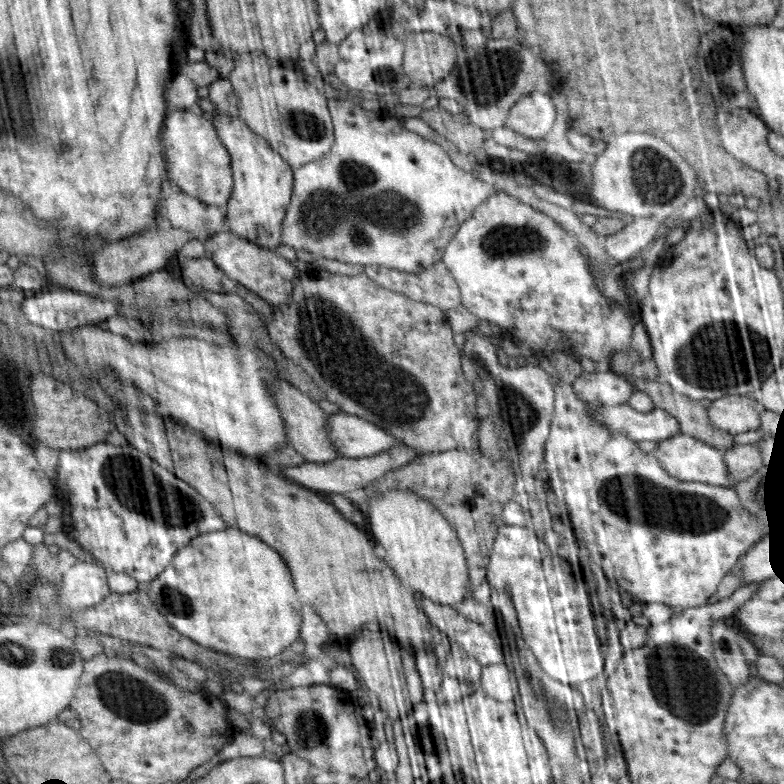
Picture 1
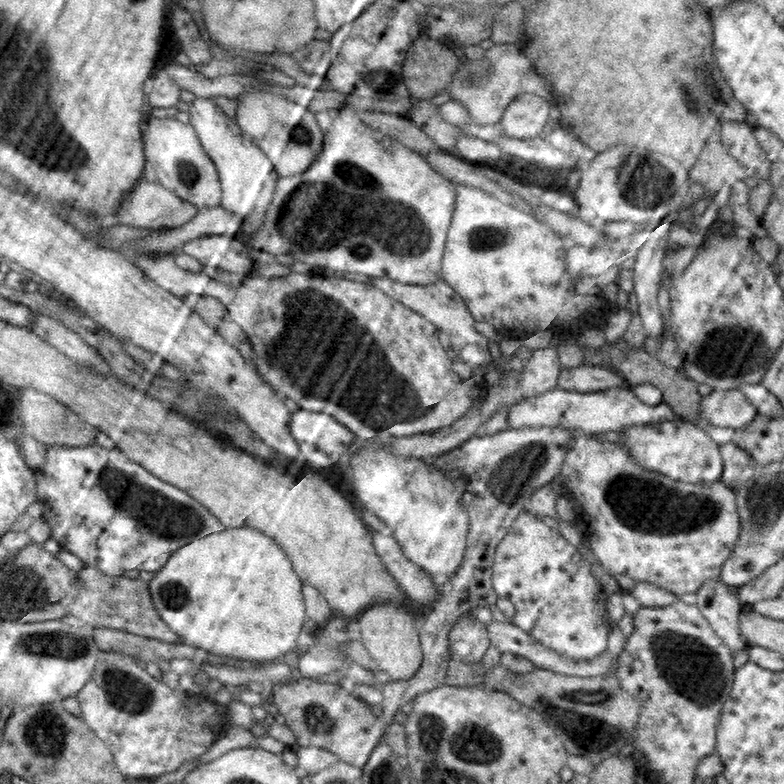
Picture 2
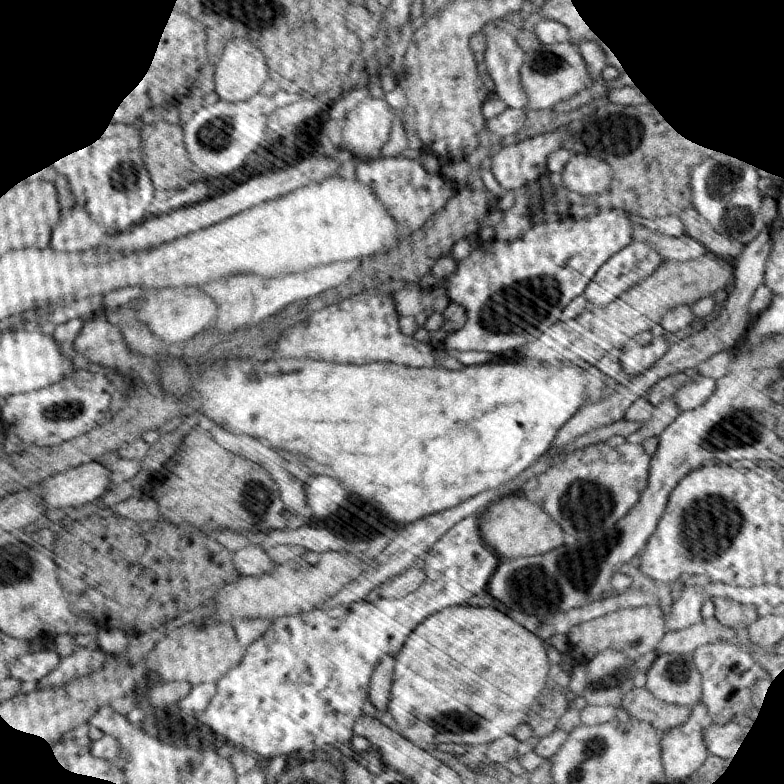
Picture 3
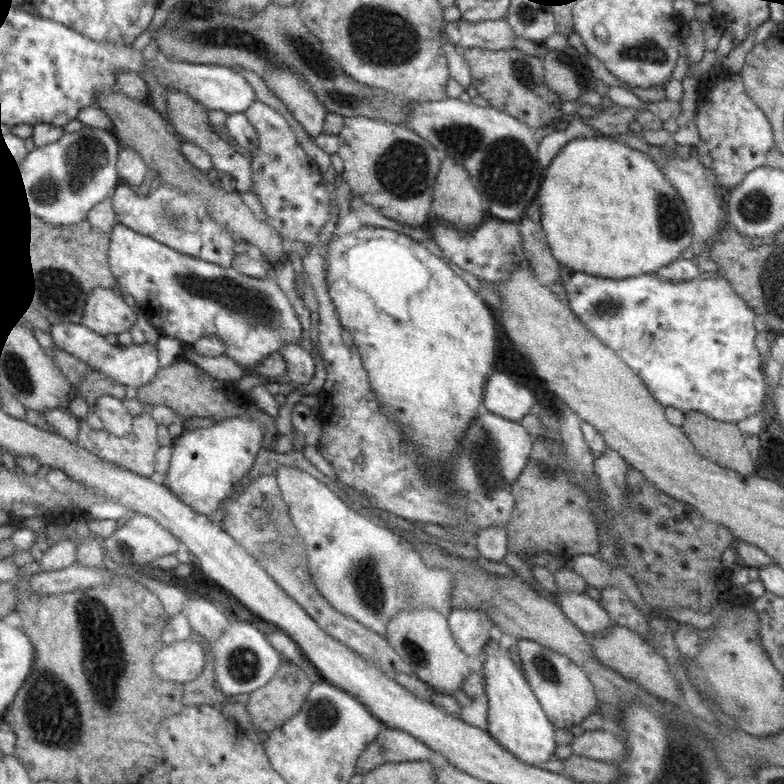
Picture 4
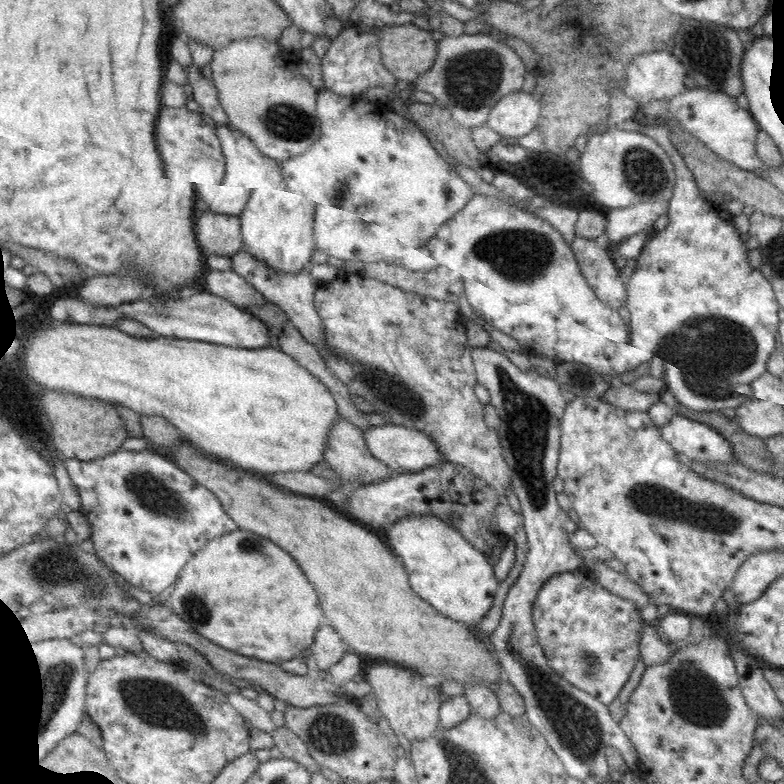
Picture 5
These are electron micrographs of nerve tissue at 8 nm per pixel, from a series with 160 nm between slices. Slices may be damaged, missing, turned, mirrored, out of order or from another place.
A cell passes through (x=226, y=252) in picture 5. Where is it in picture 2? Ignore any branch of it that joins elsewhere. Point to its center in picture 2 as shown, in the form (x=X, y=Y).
(x=148, y=206)

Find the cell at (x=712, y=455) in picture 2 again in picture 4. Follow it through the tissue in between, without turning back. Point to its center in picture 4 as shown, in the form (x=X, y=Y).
(x=185, y=297)

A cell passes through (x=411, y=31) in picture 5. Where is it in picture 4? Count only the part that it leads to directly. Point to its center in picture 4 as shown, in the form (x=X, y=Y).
(x=269, y=707)

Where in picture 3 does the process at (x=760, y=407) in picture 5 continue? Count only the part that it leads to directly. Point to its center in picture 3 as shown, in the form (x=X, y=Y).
(x=582, y=174)

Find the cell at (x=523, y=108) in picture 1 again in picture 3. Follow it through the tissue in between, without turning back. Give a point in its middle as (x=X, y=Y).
(x=240, y=72)

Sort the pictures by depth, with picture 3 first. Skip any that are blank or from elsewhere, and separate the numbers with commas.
3, 4, 2, 1, 5

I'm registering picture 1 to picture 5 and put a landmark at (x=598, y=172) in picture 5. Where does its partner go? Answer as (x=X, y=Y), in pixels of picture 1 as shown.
(x=613, y=177)

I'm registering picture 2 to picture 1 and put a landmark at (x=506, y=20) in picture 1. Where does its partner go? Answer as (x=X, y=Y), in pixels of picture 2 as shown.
(x=497, y=25)

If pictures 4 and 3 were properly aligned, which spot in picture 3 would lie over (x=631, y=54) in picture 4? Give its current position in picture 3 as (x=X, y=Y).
(x=596, y=752)

